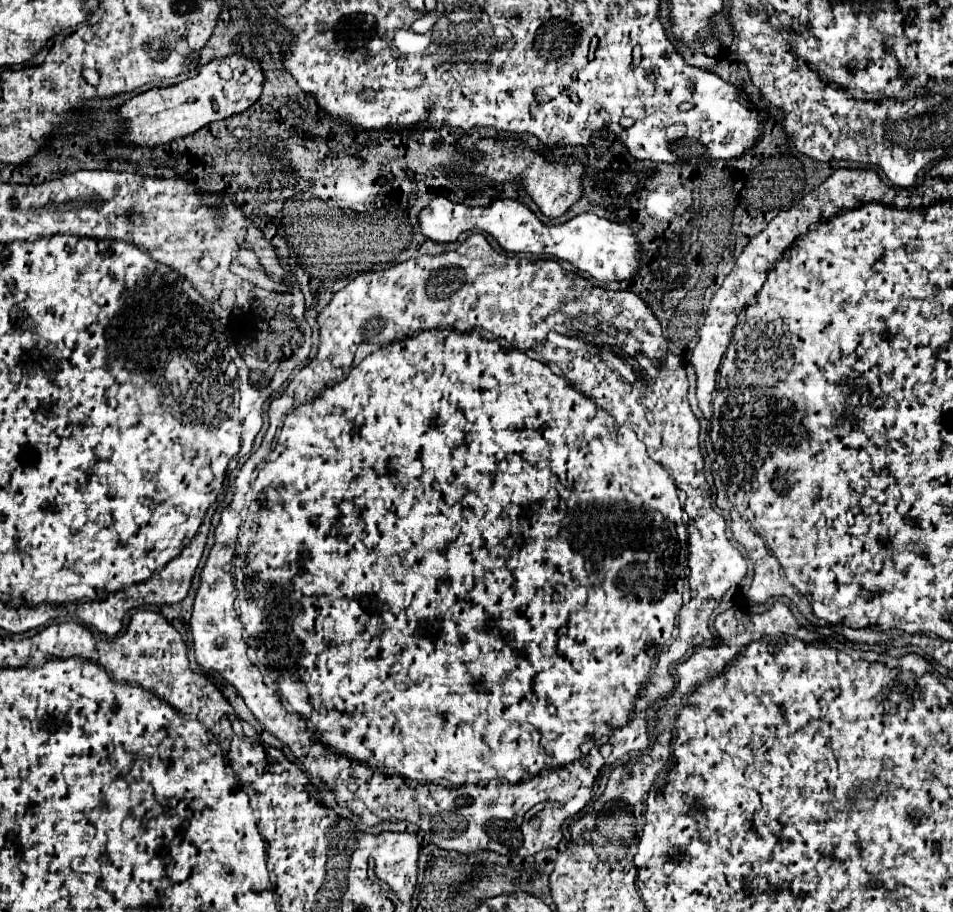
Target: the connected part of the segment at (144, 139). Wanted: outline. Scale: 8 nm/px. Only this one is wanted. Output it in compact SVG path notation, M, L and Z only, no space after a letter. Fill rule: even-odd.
M241 53L223 57L223 59L215 59L215 61L207 63L191 79L185 79L177 85L163 87L163 89L161 87L149 89L145 93L135 95L131 101L127 101L119 109L119 115L123 119L129 119L127 121L129 131L123 135L123 143L139 145L139 147L159 147L177 137L191 135L213 121L221 121L231 115L243 113L261 97L263 81L265 81L265 75L263 75L259 59L245 57ZM223 61L227 61L229 67L233 67L233 79L229 79L229 81L223 81L217 75L217 67Z

